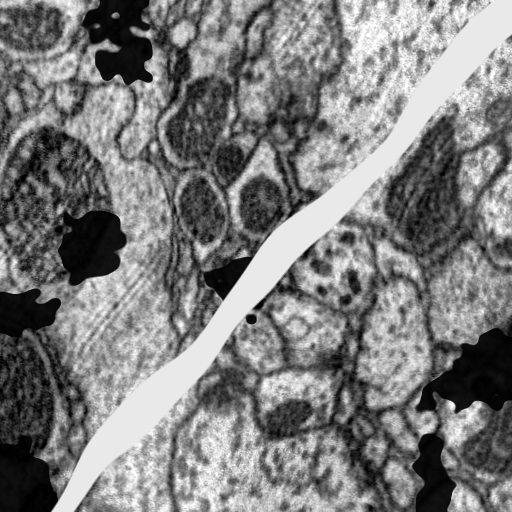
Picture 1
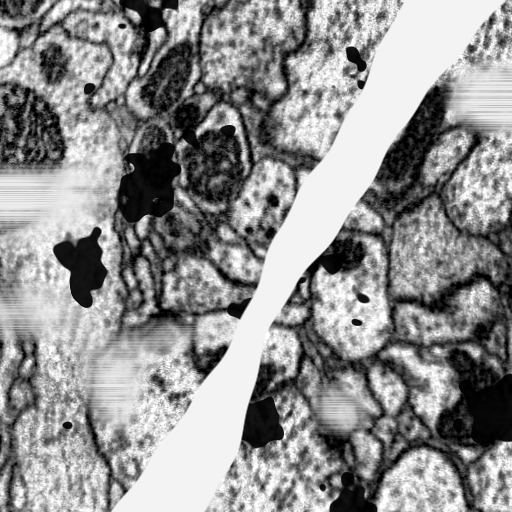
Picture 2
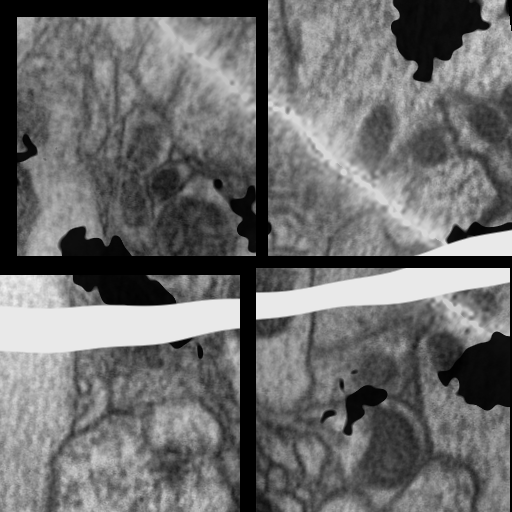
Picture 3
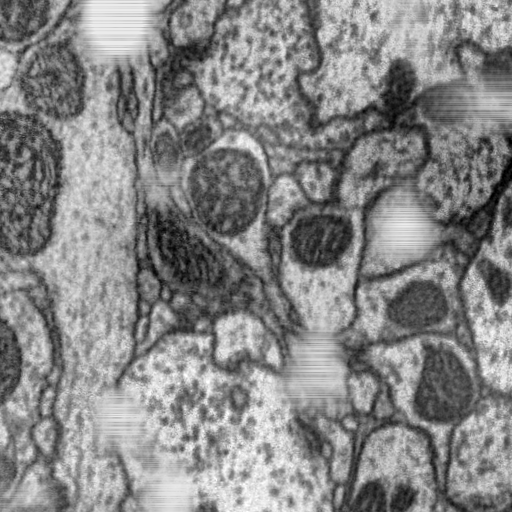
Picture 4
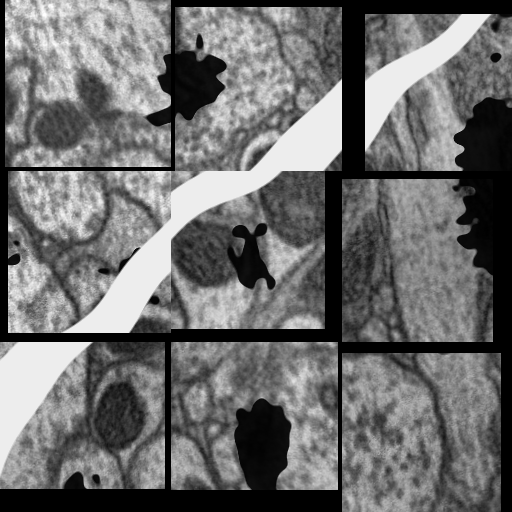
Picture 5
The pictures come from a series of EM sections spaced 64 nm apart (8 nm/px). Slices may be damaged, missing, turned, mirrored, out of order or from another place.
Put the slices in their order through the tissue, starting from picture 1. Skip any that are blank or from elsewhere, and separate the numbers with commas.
1, 2, 3, 4, 5

